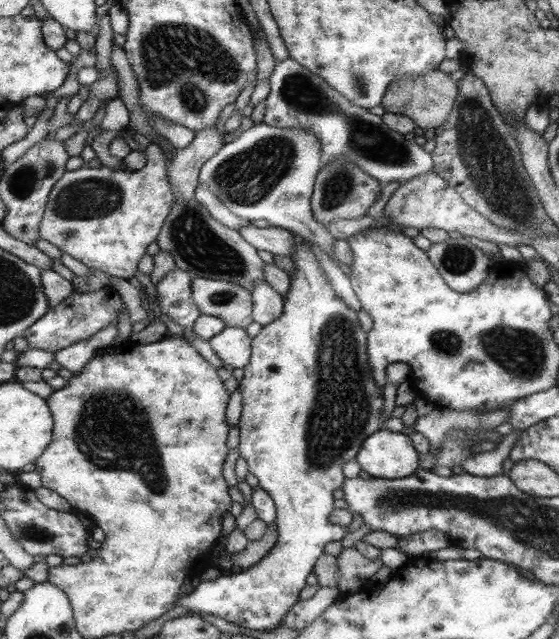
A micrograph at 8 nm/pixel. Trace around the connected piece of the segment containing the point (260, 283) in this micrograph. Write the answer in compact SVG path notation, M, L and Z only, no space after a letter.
M257 280L253 284L252 321L262 327L272 323L284 310L284 299L265 280Z

